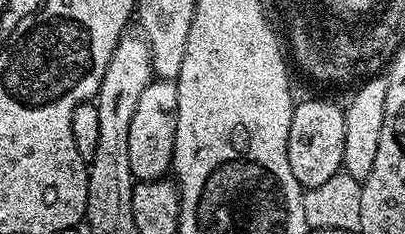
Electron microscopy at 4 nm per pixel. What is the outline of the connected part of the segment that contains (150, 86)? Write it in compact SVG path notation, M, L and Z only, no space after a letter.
M152 79L141 91L137 111L133 111L133 123L129 123L129 167L136 182L157 181L168 176L175 146L174 113L178 106L175 81Z

